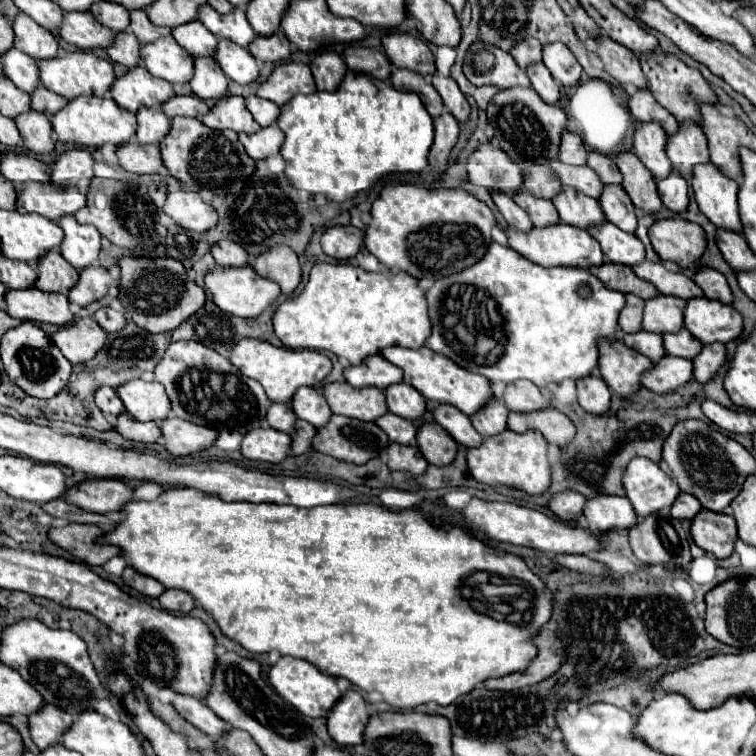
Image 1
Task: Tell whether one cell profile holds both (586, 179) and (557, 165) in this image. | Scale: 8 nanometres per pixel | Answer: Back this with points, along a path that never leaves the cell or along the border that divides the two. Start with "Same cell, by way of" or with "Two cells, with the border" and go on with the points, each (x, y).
Same cell, by way of (572, 169)

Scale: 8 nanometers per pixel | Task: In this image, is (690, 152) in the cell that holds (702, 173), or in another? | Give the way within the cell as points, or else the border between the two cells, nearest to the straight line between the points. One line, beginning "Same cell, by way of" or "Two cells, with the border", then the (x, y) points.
Two cells, with the border (690, 182), (692, 180), (693, 168), (697, 164), (707, 163), (710, 161)

